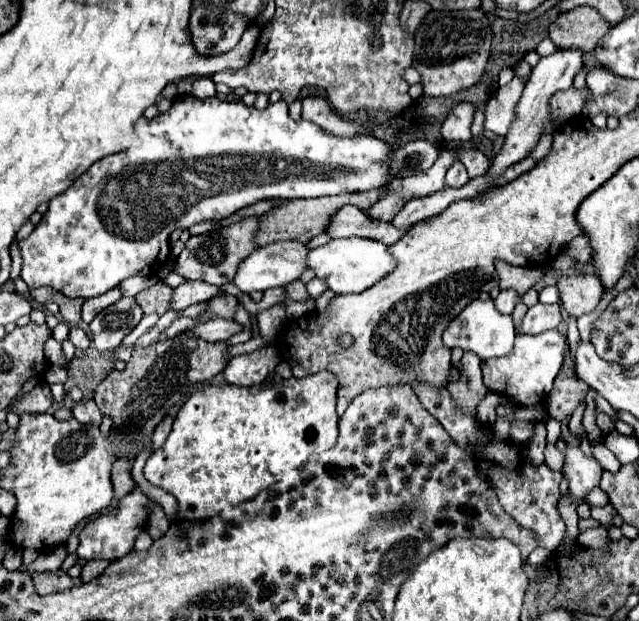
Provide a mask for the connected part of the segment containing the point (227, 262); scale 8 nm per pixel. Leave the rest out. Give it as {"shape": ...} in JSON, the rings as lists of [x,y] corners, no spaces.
{"shape":[[[244,217],[238,223],[232,223],[226,227],[216,227],[210,233],[190,237],[186,243],[186,249],[176,259],[174,271],[186,279],[198,279],[198,281],[204,281],[204,283],[216,285],[216,287],[220,287],[228,281],[234,281],[234,273],[238,271],[238,265],[242,263],[242,259],[246,255],[254,253],[254,249],[258,249],[256,241],[254,241],[256,233],[258,233],[258,221],[260,221],[260,217]]]}

